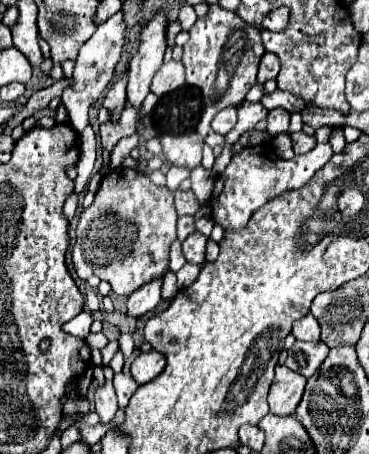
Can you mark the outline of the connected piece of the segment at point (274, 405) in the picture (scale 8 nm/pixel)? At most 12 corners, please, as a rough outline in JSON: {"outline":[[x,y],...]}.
{"outline":[[276,366],[268,394],[270,412],[294,414],[306,378]]}

